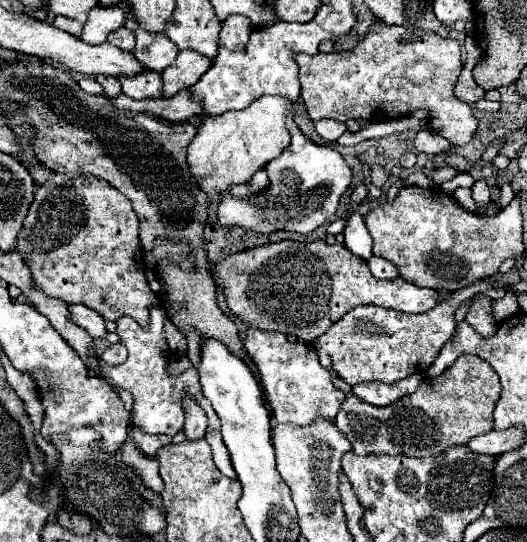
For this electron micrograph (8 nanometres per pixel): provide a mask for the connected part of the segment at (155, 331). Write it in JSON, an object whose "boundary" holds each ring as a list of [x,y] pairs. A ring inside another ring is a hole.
{"boundary":[[[153,305],[149,309],[149,325],[147,327],[141,327],[139,323],[135,323],[131,317],[121,317],[117,319],[117,335],[121,339],[121,343],[129,349],[129,357],[125,363],[121,365],[107,365],[102,359],[99,358],[99,364],[101,367],[102,375],[107,377],[107,382],[113,386],[117,386],[121,389],[127,389],[131,395],[133,395],[133,419],[134,423],[147,434],[165,434],[169,437],[173,437],[177,431],[183,427],[183,421],[185,421],[185,409],[183,409],[183,397],[193,397],[201,409],[205,411],[207,419],[209,419],[209,427],[207,427],[207,443],[213,447],[215,455],[213,455],[213,461],[217,465],[217,469],[229,477],[229,479],[235,479],[237,473],[233,471],[233,465],[229,461],[229,451],[227,447],[223,445],[221,441],[221,425],[219,425],[219,417],[217,413],[213,411],[211,403],[203,397],[201,393],[201,385],[199,385],[199,375],[195,369],[187,369],[179,375],[173,375],[167,371],[167,363],[169,363],[169,357],[167,355],[173,355],[169,345],[167,345],[167,339],[163,335],[163,325],[167,321],[167,311],[165,307],[161,305]]]}

